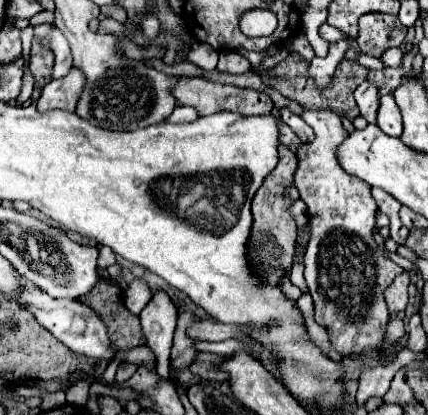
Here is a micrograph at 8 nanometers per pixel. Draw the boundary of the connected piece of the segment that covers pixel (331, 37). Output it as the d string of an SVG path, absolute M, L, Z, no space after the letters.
M323 23L321 27L319 27L319 35L325 39L325 41L329 41L329 43L335 43L335 41L341 41L345 35L337 29L337 27L331 27L329 23Z

